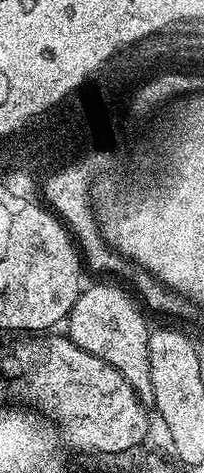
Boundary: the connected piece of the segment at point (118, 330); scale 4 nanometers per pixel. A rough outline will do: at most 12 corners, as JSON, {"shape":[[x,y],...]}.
{"shape":[[127,288],[82,289],[64,320],[153,404],[151,328]]}

